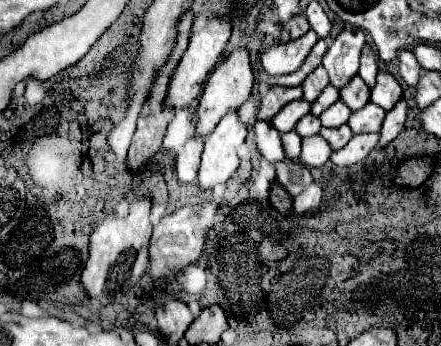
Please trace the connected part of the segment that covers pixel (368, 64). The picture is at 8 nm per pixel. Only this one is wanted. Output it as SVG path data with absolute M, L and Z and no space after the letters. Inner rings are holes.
M365 46L361 52L361 68L359 68L359 76L365 80L365 84L369 88L375 86L375 78L377 78L377 60L375 60L375 52L371 50L371 46Z

